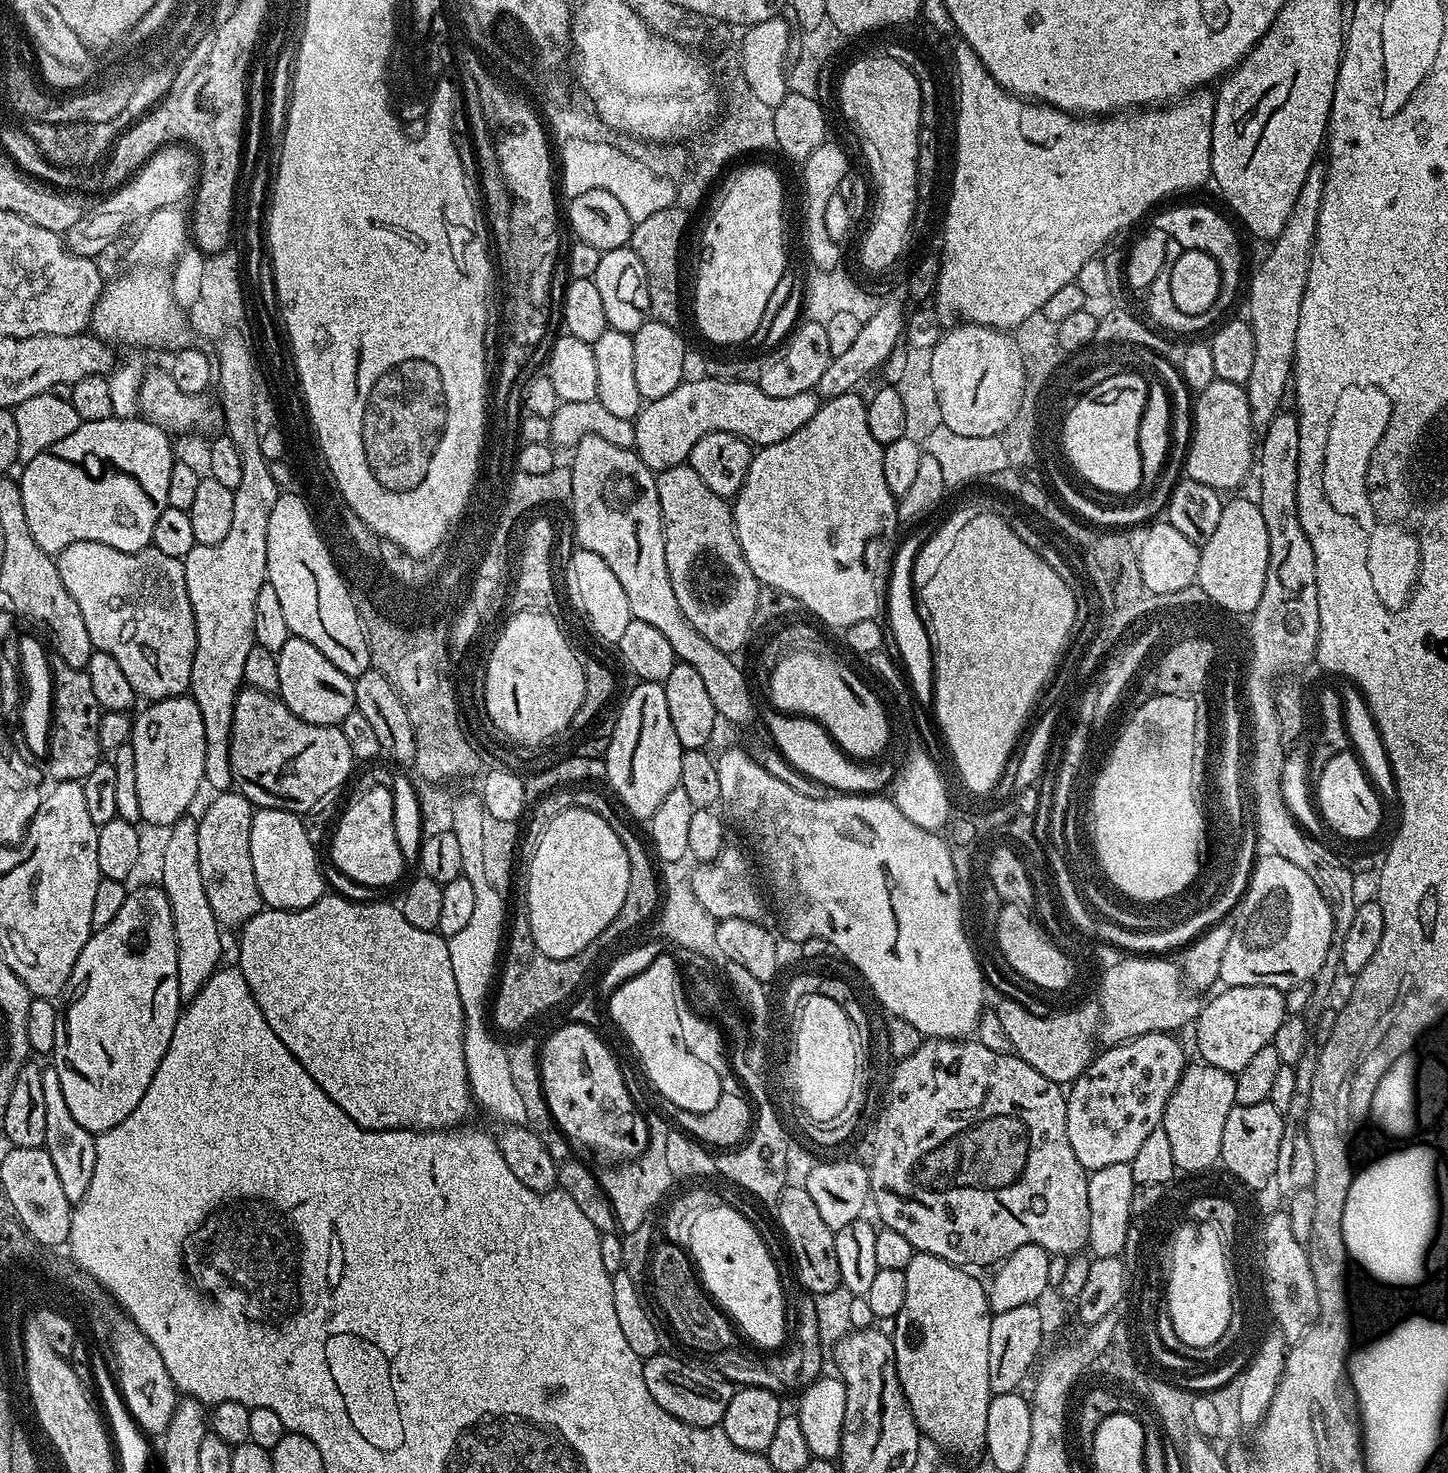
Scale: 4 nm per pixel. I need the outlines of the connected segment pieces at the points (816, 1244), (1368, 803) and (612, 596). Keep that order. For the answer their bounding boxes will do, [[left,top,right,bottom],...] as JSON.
[[777,1183,841,1298],[1314,750,1384,840],[564,547,633,646]]

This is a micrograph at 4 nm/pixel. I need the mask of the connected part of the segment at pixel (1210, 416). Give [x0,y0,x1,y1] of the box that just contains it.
[1183,379,1254,490]

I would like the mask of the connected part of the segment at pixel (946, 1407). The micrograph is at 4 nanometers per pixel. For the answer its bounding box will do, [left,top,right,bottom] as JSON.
[891,1252,993,1456]

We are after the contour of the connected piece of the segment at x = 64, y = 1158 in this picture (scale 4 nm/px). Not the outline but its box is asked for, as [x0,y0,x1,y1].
[42,1067,96,1205]

